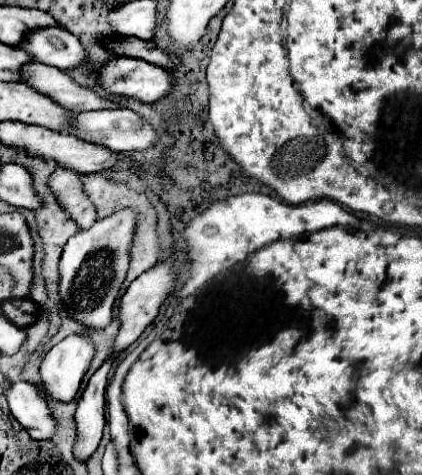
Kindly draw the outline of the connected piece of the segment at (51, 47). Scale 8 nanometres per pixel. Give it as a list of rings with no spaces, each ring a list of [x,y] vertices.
[[[62,27],[32,29],[16,49],[26,51],[34,63],[54,65],[58,69],[82,67],[86,59],[86,51],[80,41]]]

